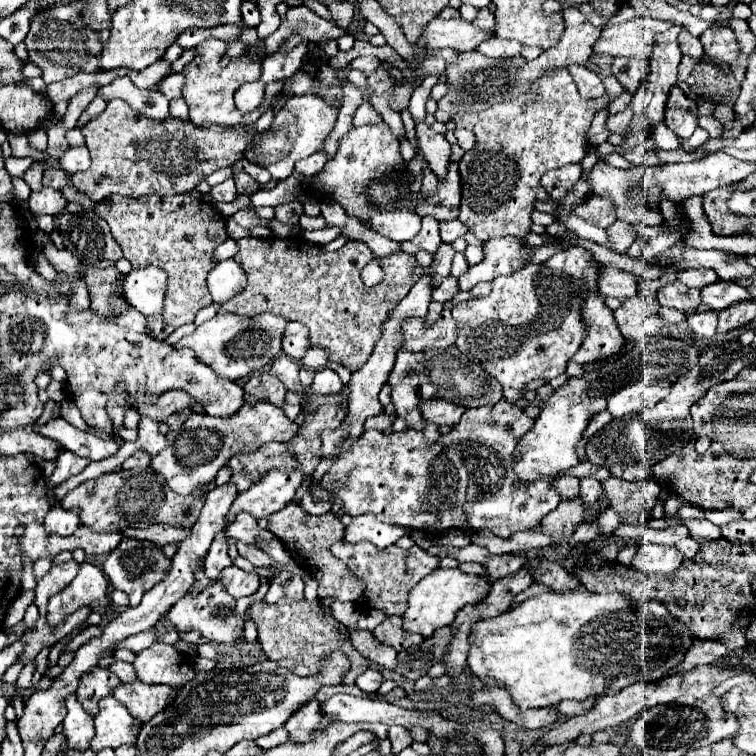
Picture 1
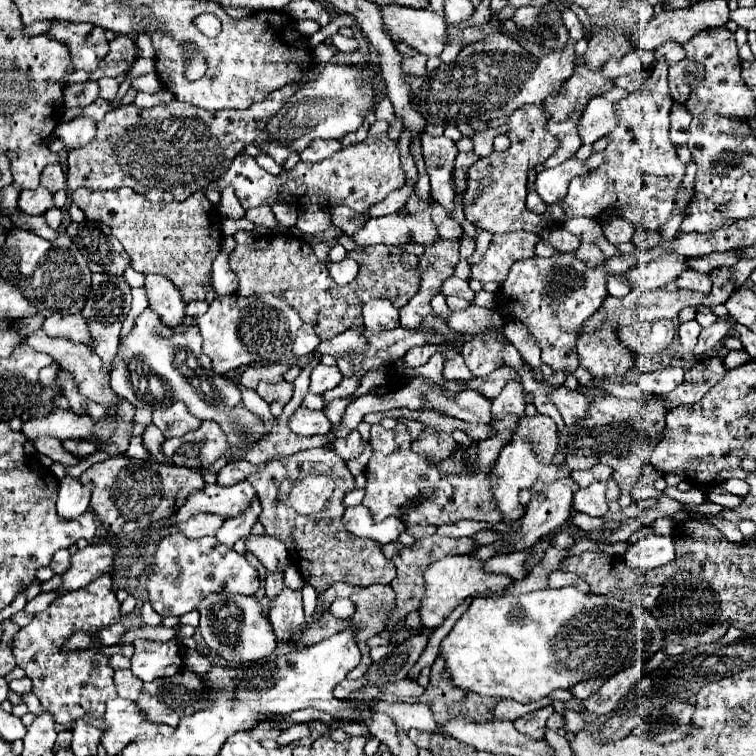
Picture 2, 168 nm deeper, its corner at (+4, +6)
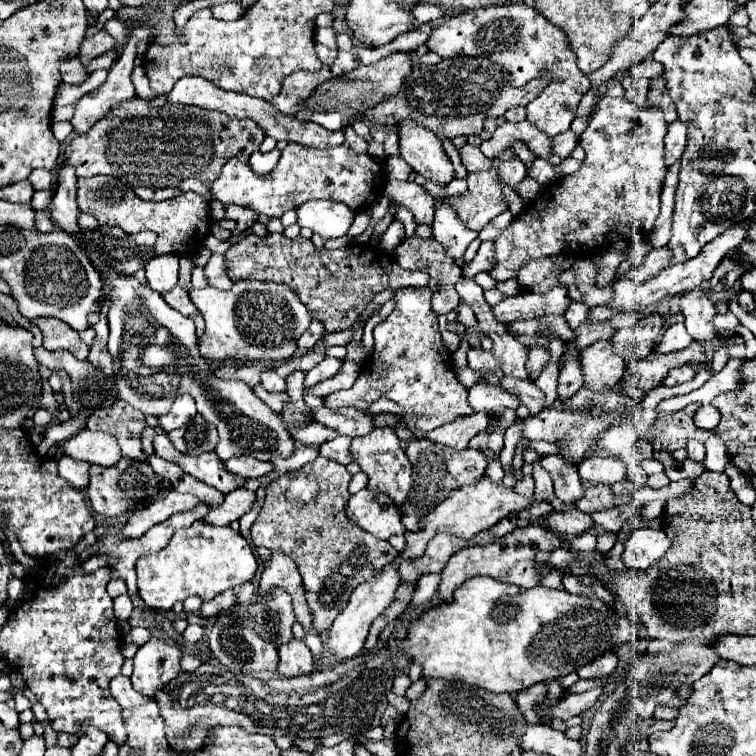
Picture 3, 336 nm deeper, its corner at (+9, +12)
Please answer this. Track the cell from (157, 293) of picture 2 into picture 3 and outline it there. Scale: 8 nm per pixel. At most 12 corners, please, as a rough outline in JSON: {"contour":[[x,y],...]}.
{"contour":[[180,286],[162,294],[170,308],[184,316],[200,316]]}

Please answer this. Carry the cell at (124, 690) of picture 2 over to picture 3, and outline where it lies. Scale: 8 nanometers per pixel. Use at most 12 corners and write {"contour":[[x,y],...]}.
{"contour":[[116,676],[110,690],[124,708],[148,702],[132,688],[130,678]]}

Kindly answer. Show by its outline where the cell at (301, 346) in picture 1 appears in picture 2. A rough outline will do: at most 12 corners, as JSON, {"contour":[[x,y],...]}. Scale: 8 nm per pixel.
{"contour":[[309,324],[295,336],[293,354],[307,356],[319,340]]}

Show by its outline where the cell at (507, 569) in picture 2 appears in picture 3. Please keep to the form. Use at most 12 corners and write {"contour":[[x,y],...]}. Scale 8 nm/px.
{"contour":[[558,570],[546,572],[540,584],[548,588],[564,588]]}

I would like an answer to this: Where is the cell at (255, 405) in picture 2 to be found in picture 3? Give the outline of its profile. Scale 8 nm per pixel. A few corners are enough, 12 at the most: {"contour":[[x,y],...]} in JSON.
{"contour":[[286,424],[302,444],[324,444],[336,438],[324,424]]}

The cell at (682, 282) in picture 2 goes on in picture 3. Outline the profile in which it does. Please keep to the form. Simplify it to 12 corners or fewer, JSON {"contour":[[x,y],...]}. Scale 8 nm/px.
{"contour":[[702,288],[680,298],[688,334],[710,352],[734,346],[718,338],[716,308]]}

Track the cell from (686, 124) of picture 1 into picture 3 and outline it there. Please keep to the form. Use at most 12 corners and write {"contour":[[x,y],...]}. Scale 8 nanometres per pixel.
{"contour":[[676,120],[666,134],[666,166],[672,168],[686,148],[686,126]]}

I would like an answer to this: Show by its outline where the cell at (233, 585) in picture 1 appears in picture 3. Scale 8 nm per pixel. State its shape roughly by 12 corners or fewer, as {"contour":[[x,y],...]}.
{"contour":[[204,520],[136,562],[146,606],[252,580],[240,532]]}

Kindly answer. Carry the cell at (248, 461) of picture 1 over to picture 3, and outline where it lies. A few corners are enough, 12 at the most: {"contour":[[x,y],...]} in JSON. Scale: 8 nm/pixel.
{"contour":[[318,456],[267,486],[254,546],[284,552],[326,636],[398,552],[348,520]]}

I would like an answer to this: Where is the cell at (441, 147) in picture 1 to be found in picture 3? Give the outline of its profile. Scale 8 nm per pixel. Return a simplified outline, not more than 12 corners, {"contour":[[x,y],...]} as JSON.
{"contour":[[444,202],[436,206],[432,232],[444,252],[462,258],[478,236]]}

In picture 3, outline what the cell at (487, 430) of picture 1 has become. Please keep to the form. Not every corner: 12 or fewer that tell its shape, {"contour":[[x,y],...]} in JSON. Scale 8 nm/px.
{"contour":[[394,428],[354,438],[350,452],[382,492],[402,508],[412,466]]}

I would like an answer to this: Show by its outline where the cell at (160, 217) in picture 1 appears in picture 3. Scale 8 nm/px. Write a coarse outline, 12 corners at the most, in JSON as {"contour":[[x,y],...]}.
{"contour":[[112,176],[78,178],[78,208],[154,252],[188,254],[210,234],[210,204],[184,192],[144,202]]}

